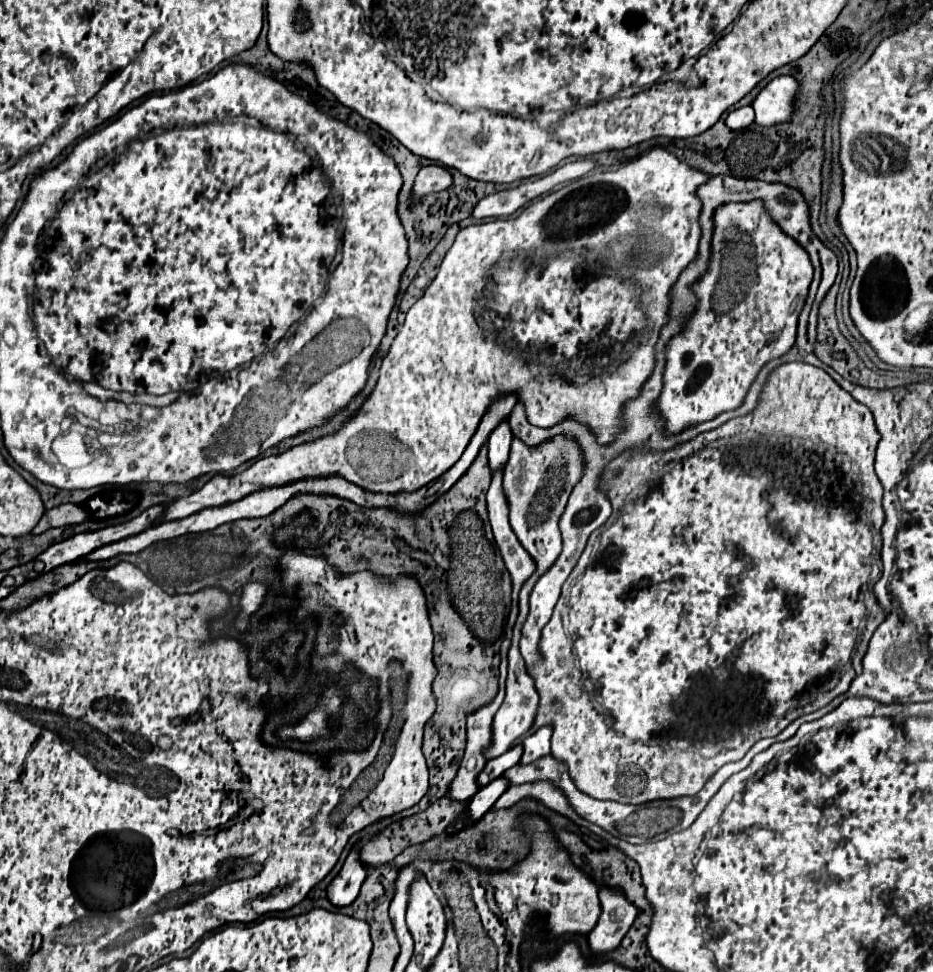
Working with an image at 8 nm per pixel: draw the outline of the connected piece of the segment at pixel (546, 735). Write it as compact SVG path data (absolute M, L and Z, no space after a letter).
M546 727L538 729L538 733L526 737L522 747L524 747L524 753L522 753L520 765L528 765L528 763L538 761L540 757L550 755L550 729Z

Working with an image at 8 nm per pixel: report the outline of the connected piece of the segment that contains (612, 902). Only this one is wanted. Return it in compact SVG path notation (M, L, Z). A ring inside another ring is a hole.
M602 889L600 903L602 913L598 917L596 927L588 935L590 949L594 953L606 953L616 949L638 915L638 909L630 901L626 901L620 891Z

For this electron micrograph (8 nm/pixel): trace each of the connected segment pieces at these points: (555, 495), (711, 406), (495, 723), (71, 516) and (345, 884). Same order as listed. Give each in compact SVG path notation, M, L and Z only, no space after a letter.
M554 437L552 441L546 441L538 447L526 447L520 439L512 441L510 461L504 471L502 489L508 501L510 527L516 533L520 545L528 551L528 555L536 563L536 571L532 573L532 577L528 577L528 581L524 581L520 589L526 595L530 595L534 581L538 581L538 577L546 573L546 569L550 569L550 565L556 561L562 549L558 517L566 507L570 489L578 483L580 473L582 473L582 455L572 439Z
M762 201L722 205L714 213L716 233L712 239L712 261L708 273L694 285L698 297L698 311L688 323L688 329L674 337L668 349L668 363L664 373L664 391L660 395L660 411L666 419L666 433L680 433L688 425L696 425L716 417L722 411L736 409L744 397L758 371L770 359L780 357L794 345L798 313L804 307L808 285L812 281L812 265L806 251L780 233L778 225L770 221Z
M512 631L512 645L510 645L510 651L508 651L506 697L504 697L504 703L500 705L500 709L496 711L494 719L492 719L492 739L490 739L490 745L484 749L486 761L506 753L506 749L518 737L522 737L526 733L526 729L530 729L530 721L534 721L534 709L538 709L538 693L534 693L534 683L530 681L530 677L526 673L524 659L518 651L518 641L520 641L520 631Z
M66 503L66 505L58 505L50 511L46 511L42 515L42 519L38 521L38 525L32 529L32 535L40 535L52 527L66 527L66 525L78 525L82 521L88 519L88 511L80 505L74 503Z
M354 849L348 855L348 859L344 861L340 873L326 887L330 903L336 907L350 905L358 897L358 891L360 891L366 875L368 875L368 869L358 865L358 849Z

